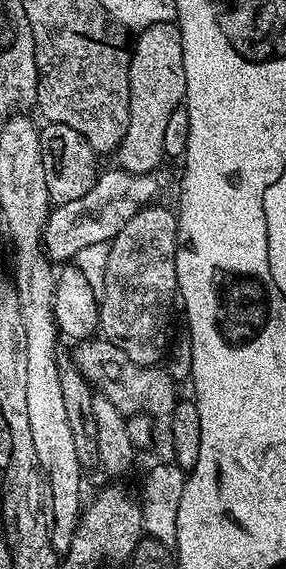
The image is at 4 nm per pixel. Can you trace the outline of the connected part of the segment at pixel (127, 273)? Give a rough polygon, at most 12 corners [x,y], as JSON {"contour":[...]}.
{"contour":[[139,209],[108,246],[99,332],[155,366],[177,304],[177,214]]}

